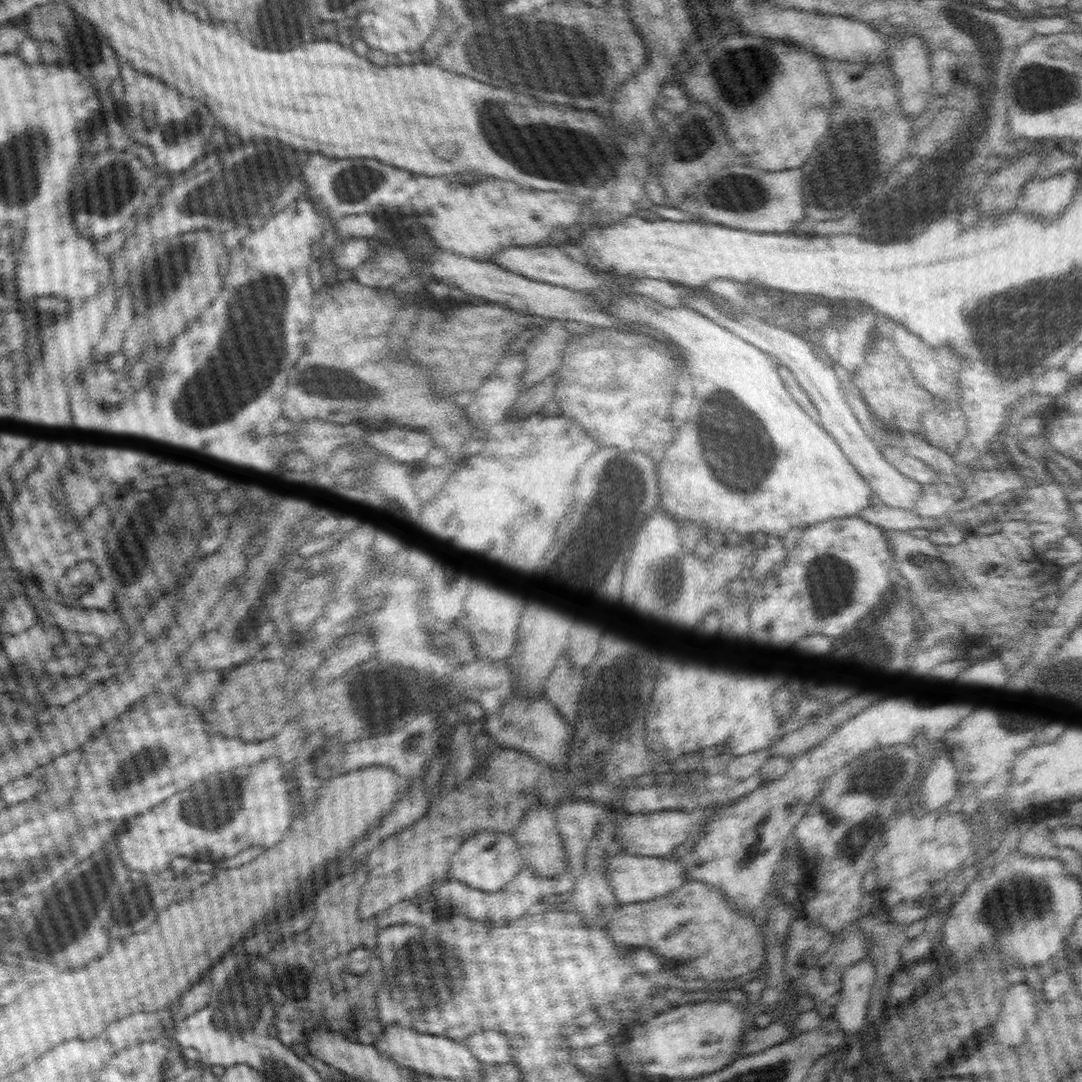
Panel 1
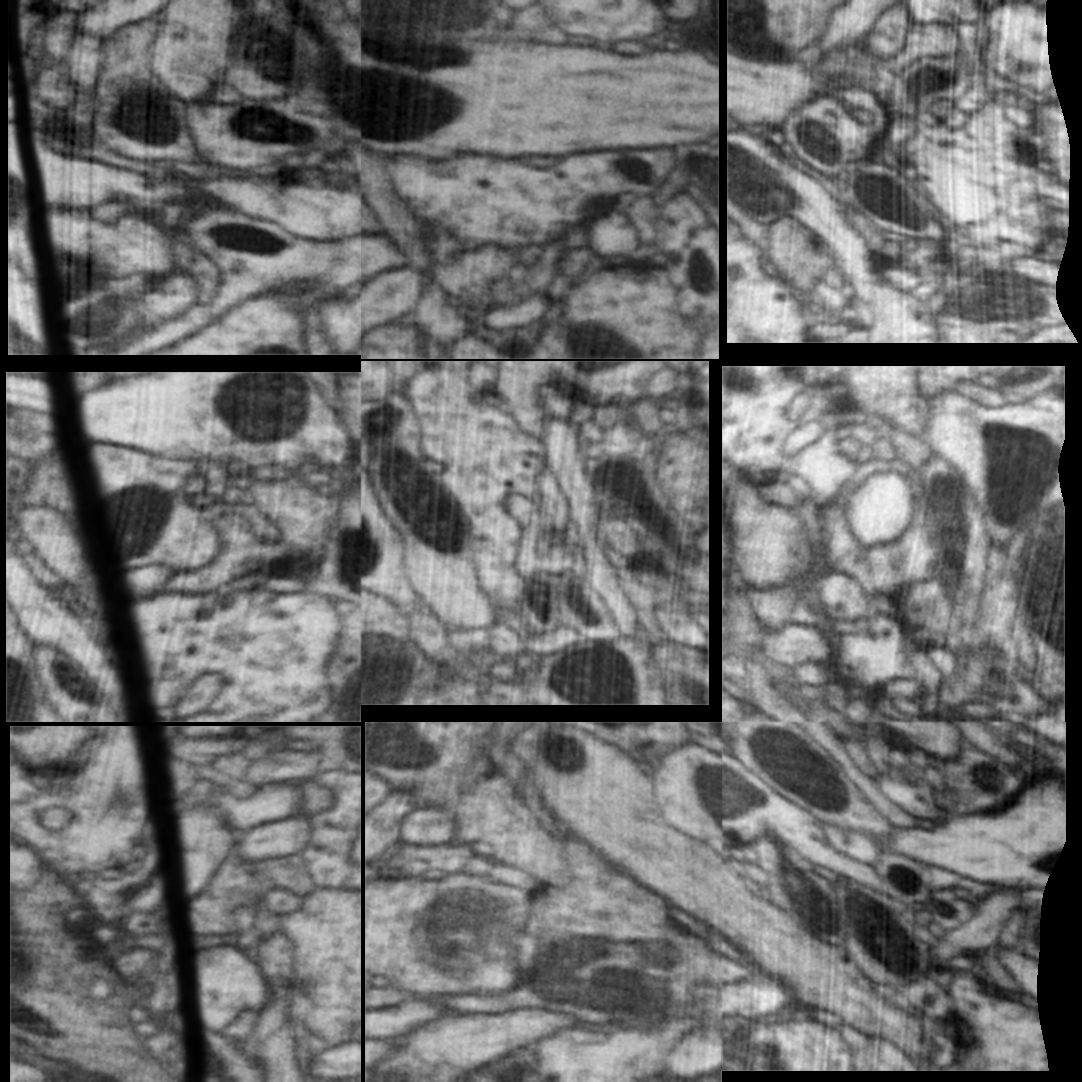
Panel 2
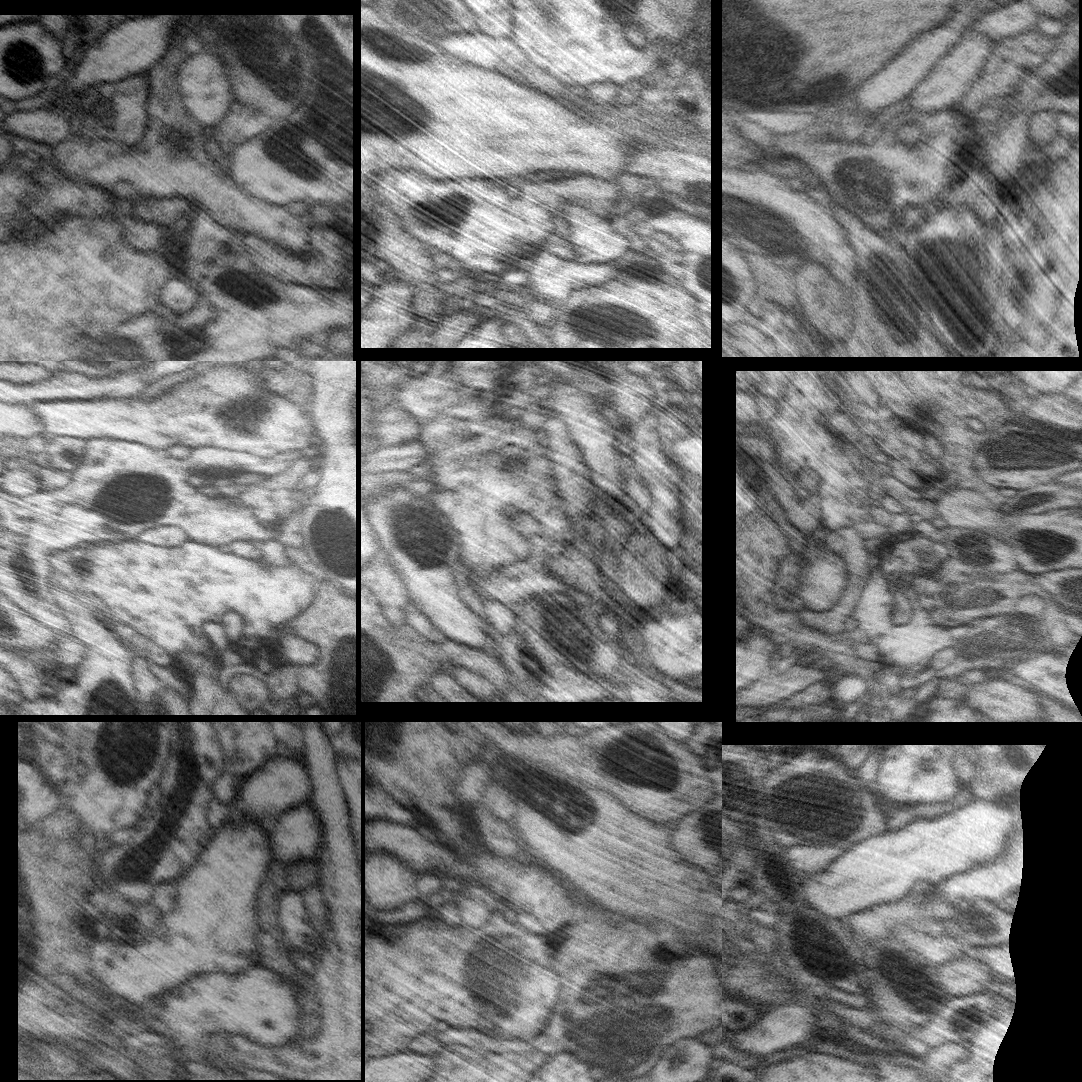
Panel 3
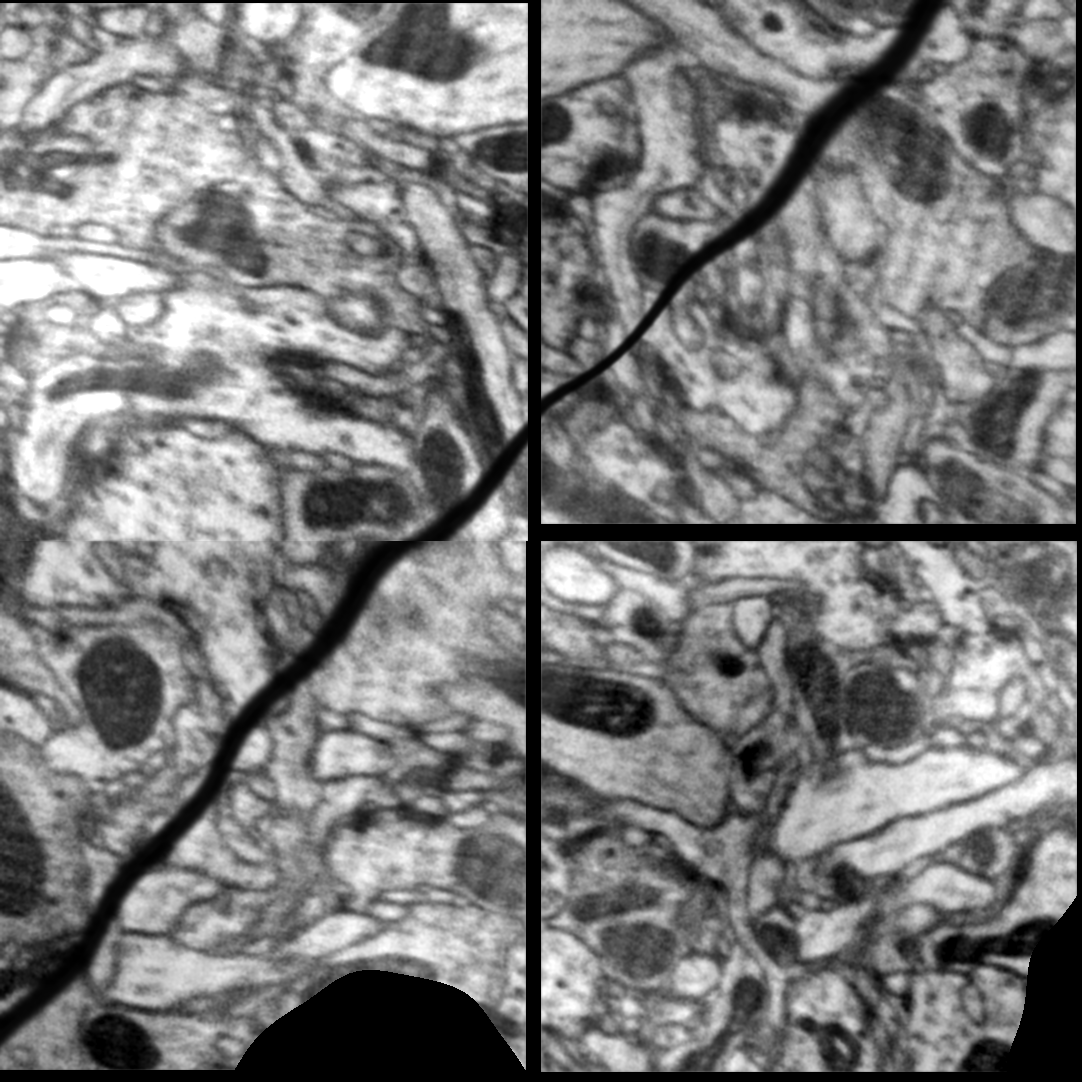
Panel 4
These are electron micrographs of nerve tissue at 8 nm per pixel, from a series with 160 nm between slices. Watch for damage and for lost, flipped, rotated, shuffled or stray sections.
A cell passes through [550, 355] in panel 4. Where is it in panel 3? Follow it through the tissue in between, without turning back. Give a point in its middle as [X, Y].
[386, 460]

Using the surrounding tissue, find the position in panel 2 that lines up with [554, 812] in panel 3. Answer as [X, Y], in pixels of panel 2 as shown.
[549, 760]

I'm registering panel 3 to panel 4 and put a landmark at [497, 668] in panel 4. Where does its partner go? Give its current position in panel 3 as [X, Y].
[461, 737]

